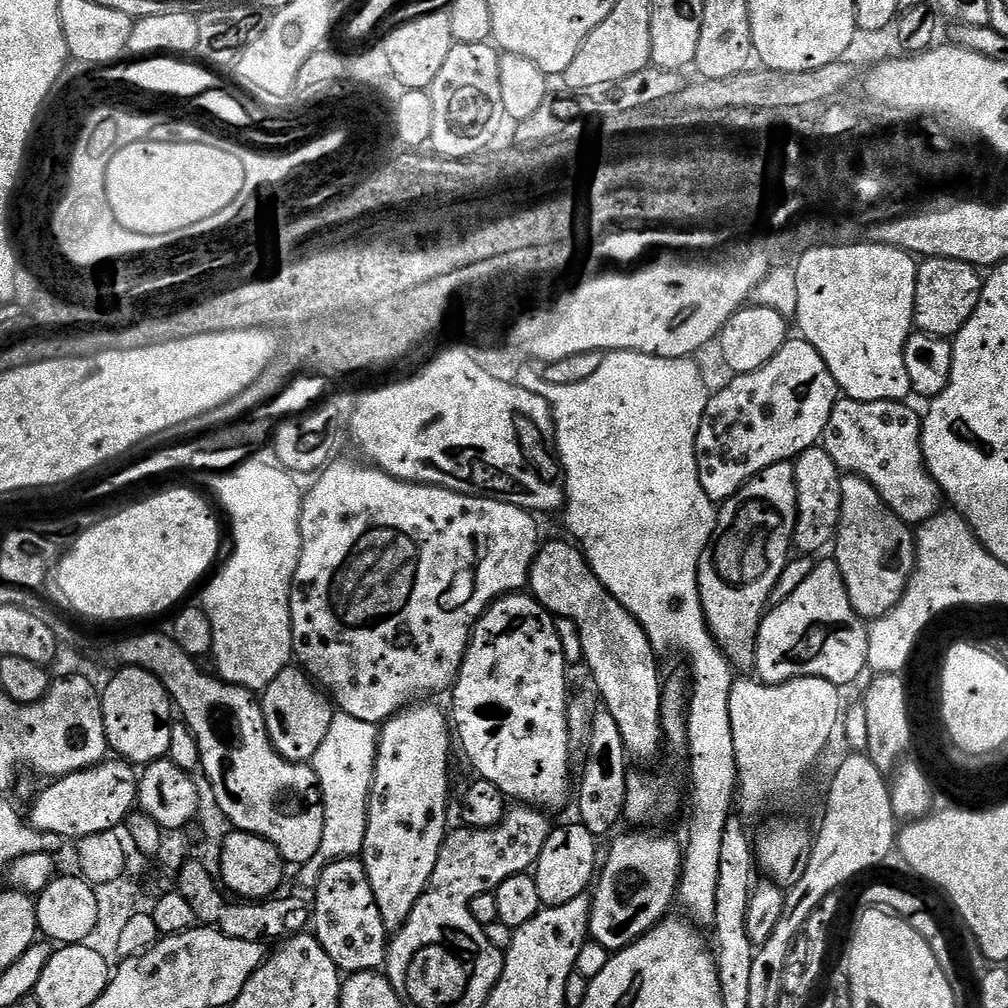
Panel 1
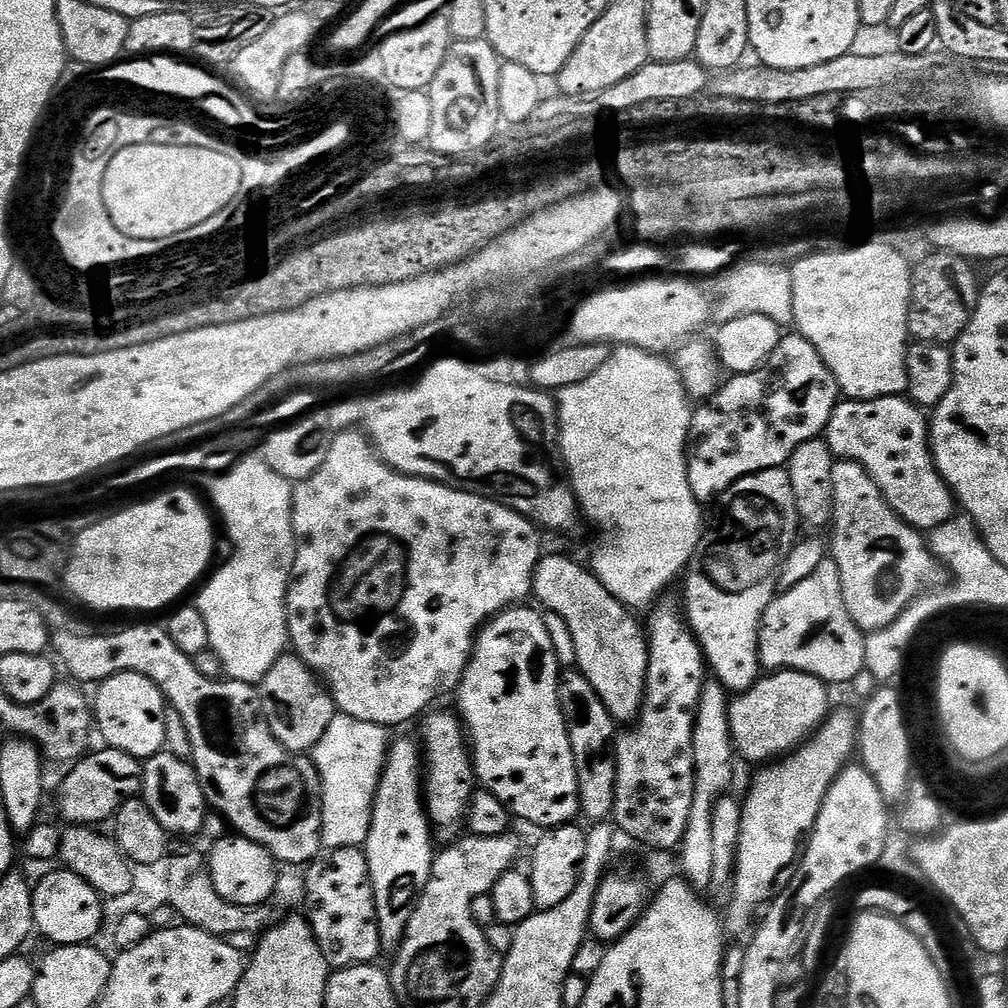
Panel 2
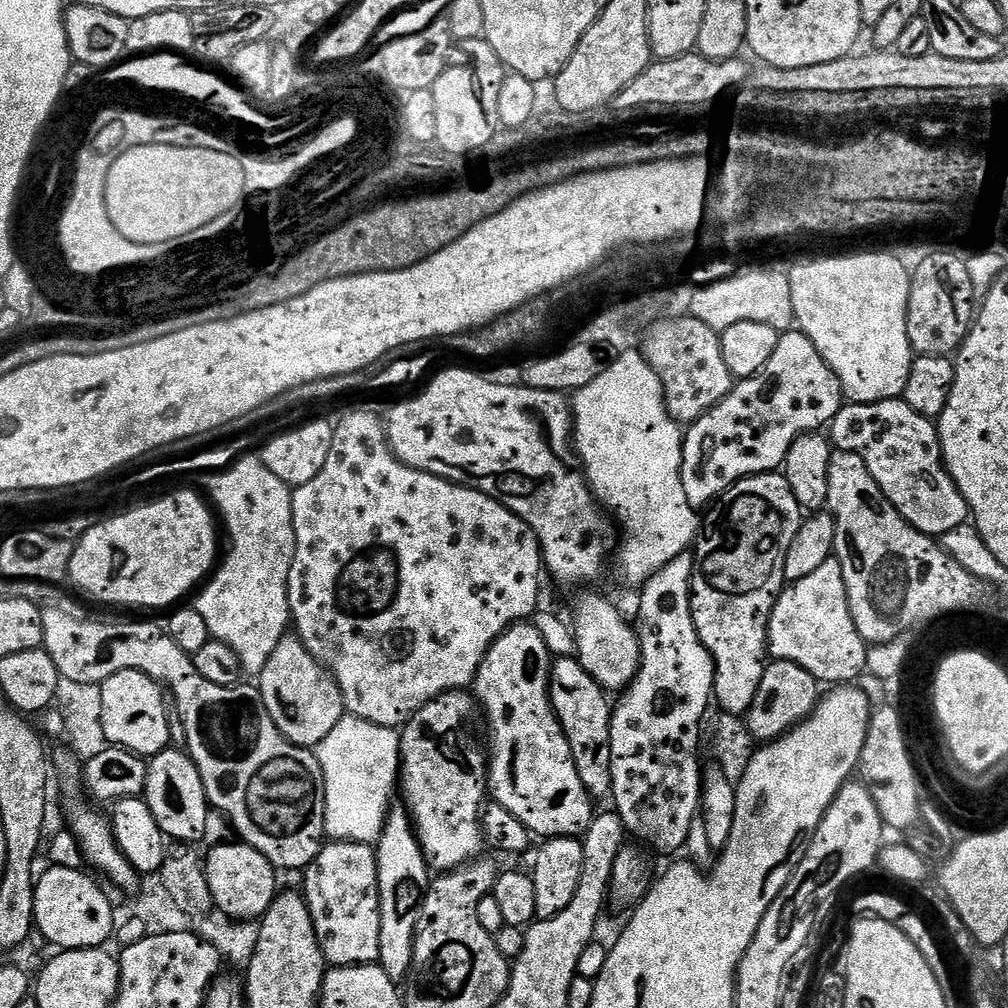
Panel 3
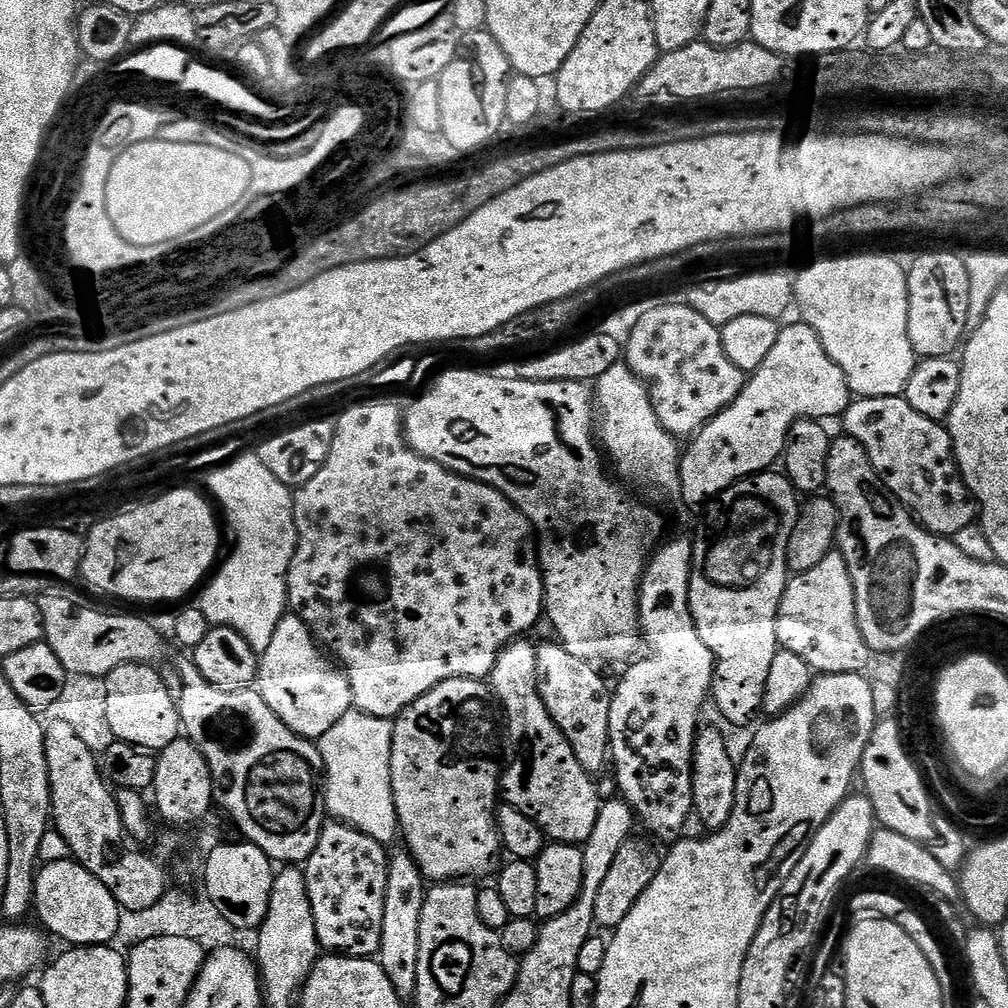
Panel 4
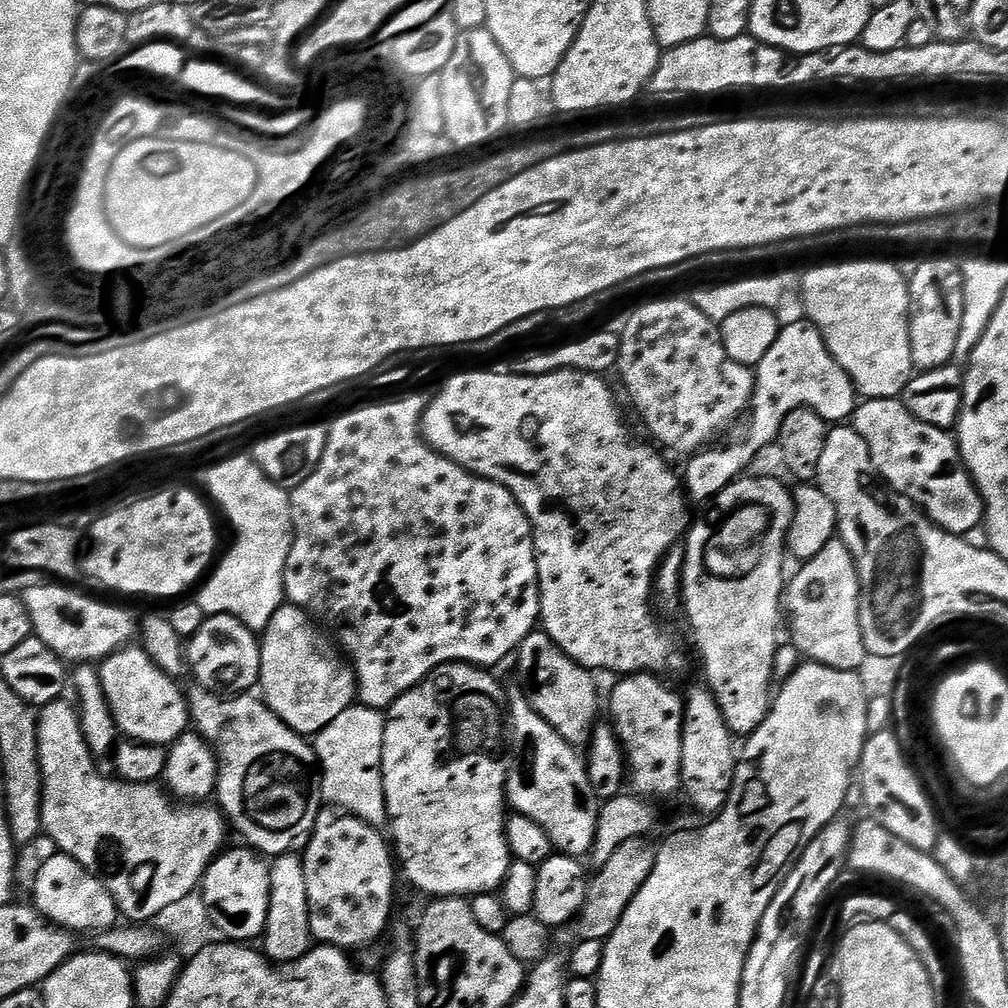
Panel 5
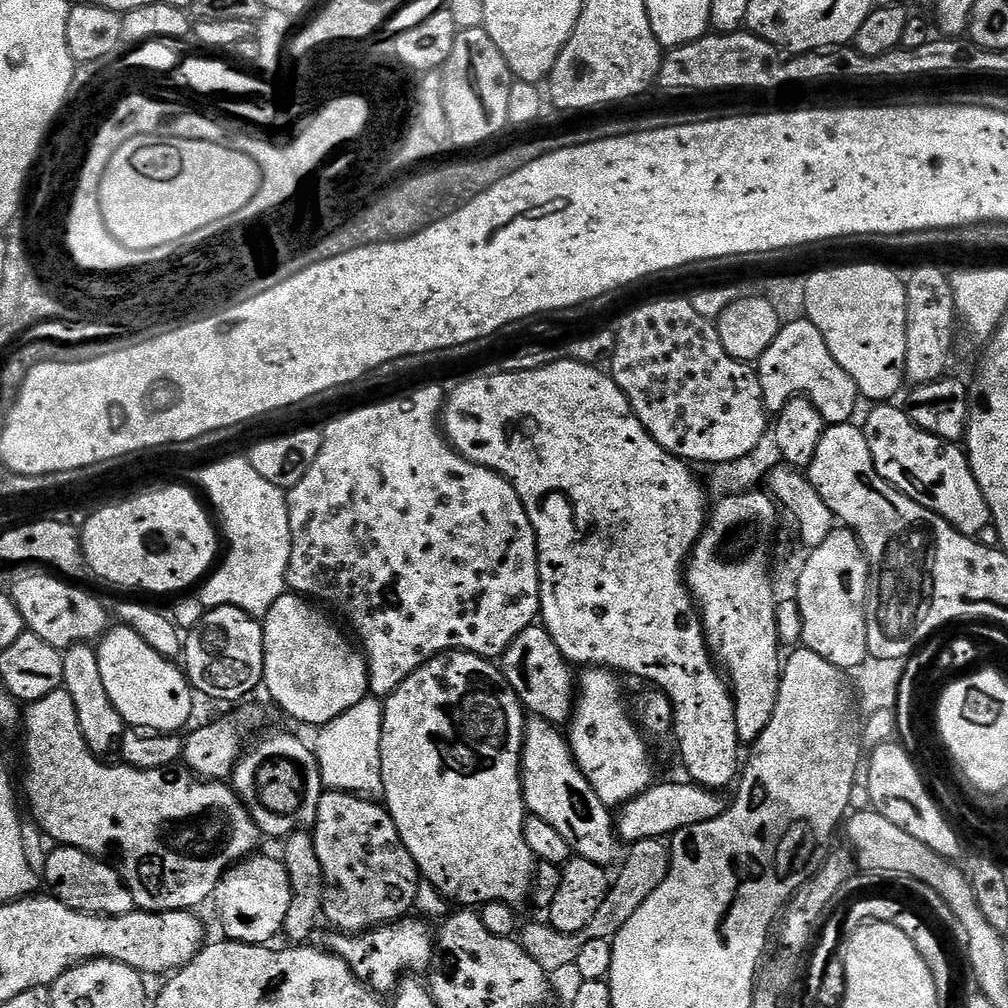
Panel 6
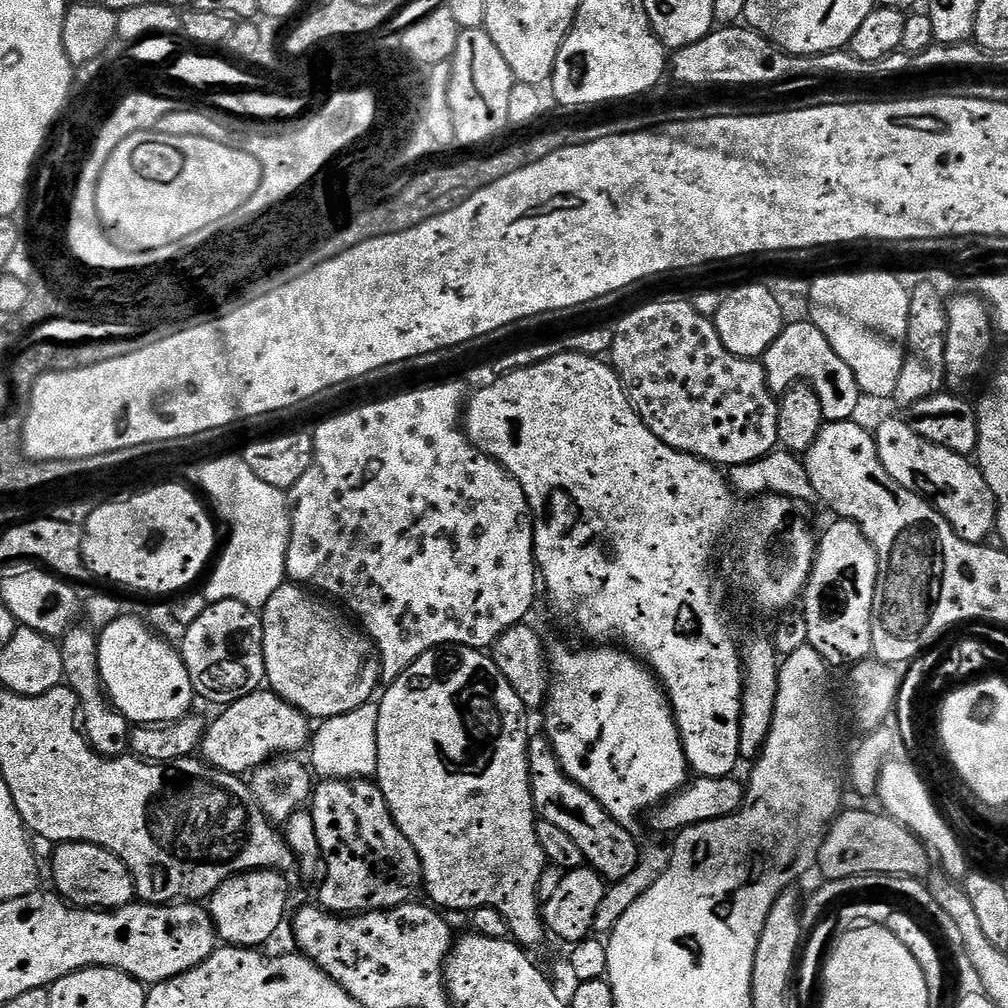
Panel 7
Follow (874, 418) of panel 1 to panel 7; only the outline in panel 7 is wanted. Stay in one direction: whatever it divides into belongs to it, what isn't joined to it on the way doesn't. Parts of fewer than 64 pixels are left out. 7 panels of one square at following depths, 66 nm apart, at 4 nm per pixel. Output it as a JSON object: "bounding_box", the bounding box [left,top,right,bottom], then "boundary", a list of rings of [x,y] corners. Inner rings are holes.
{"bounding_box":[874,418,996,544],"boundary":[[[884,418],[874,429],[874,435],[878,458],[886,474],[890,474],[898,486],[906,486],[906,490],[916,492],[928,501],[962,539],[971,544],[982,544],[989,539],[988,535],[996,532],[996,499],[979,464],[944,446],[926,442],[926,438],[913,430],[904,418]]]}

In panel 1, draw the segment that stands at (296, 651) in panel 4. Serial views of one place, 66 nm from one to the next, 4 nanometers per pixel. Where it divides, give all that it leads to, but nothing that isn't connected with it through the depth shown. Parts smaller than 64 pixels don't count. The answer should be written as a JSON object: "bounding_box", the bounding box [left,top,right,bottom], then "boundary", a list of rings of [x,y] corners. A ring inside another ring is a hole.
{"bounding_box":[262,666,334,761],"boundary":[[[289,666],[280,671],[278,678],[274,678],[274,682],[264,689],[262,707],[268,737],[272,739],[276,752],[287,760],[311,761],[318,746],[322,746],[322,738],[326,738],[326,730],[330,730],[334,715],[331,699],[299,667]]]}

